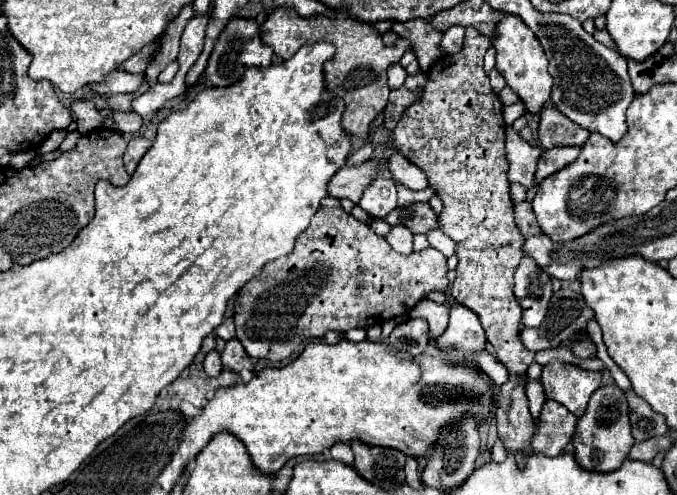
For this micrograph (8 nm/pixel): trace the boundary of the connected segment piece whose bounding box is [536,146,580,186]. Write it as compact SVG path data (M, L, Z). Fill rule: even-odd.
M560 146L560 148L552 148L552 150L544 150L540 160L538 160L538 170L536 170L536 186L538 182L542 182L546 176L562 170L564 166L572 164L576 160L576 156L580 154L580 148L576 146Z

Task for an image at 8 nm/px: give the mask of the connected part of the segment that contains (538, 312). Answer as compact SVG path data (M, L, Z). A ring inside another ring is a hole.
M522 258L514 282L514 294L522 306L522 324L526 328L538 328L546 318L552 298L550 276L532 258Z

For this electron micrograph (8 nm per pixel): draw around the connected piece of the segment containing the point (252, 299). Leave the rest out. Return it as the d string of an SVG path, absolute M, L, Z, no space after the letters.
M324 198L320 210L314 214L308 230L296 238L294 252L290 256L268 262L252 282L246 282L234 300L234 322L236 338L242 342L252 358L284 360L294 354L304 342L322 338L328 330L348 332L352 328L370 328L384 324L390 318L408 314L420 304L430 292L446 292L448 288L448 266L446 256L434 248L412 252L408 256L398 254L378 236L370 226L358 222L352 214L344 212L340 200Z

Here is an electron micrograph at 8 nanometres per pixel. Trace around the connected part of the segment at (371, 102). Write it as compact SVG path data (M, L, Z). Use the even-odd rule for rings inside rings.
M276 8L260 26L260 36L262 36L262 42L268 44L276 52L276 56L280 56L282 60L292 58L296 50L304 44L314 44L314 42L334 44L336 54L324 64L326 90L342 98L346 104L346 110L342 116L342 128L350 136L356 136L362 140L366 140L370 124L384 110L388 102L390 88L386 84L386 68L398 62L402 54L410 50L410 42L400 40L400 38L396 46L386 46L380 34L370 24L360 22L358 18L350 16L346 10L336 10L336 16L332 18L326 18L326 16L300 18L292 10Z

